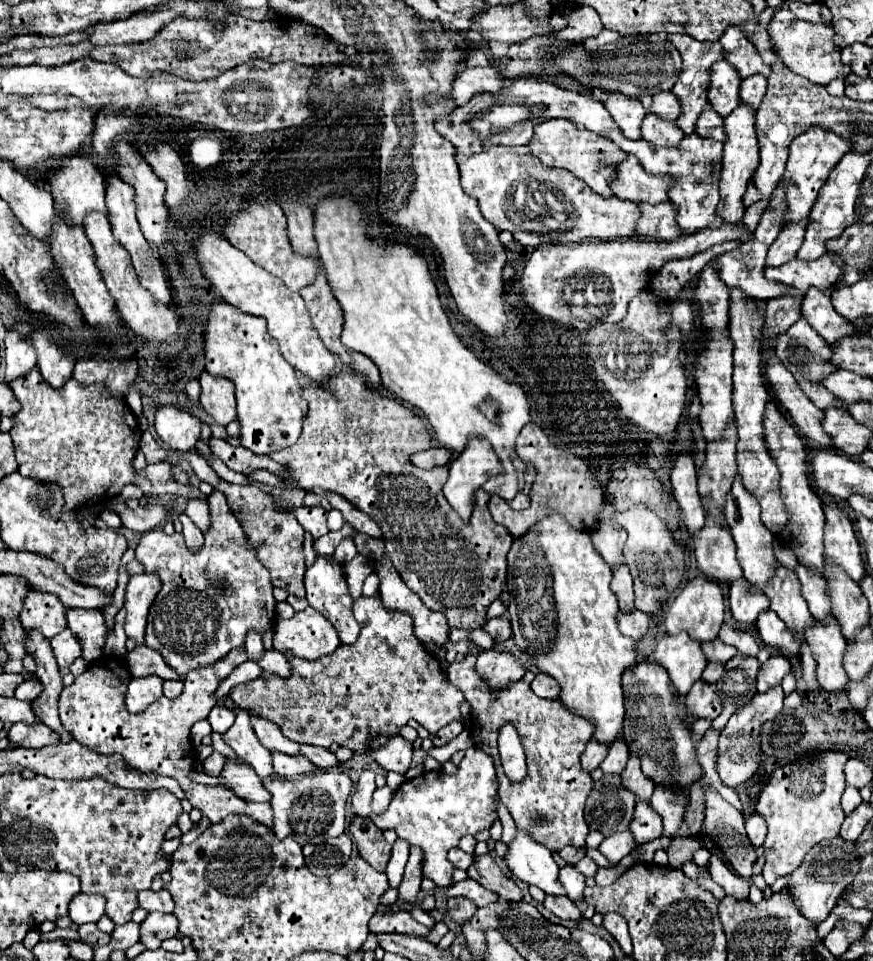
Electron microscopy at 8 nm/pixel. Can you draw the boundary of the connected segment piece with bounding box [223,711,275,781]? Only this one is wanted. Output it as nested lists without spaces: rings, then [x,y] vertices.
[[[237,711],[235,723],[223,737],[233,747],[237,757],[255,769],[255,773],[259,775],[261,781],[275,775],[273,763],[271,763],[271,753],[255,737],[253,727],[249,723],[249,715],[245,715],[245,711]]]

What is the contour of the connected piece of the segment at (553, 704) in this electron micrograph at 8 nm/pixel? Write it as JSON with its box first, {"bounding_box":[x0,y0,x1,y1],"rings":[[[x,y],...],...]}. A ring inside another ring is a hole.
{"bounding_box":[447,647,593,851],"rings":[[[477,647],[465,657],[465,661],[449,663],[447,677],[455,687],[463,691],[465,699],[471,705],[469,733],[473,737],[473,743],[481,751],[491,755],[495,761],[501,803],[509,809],[513,821],[521,829],[533,833],[533,837],[545,843],[551,851],[559,851],[565,845],[573,845],[579,849],[585,847],[585,837],[589,833],[589,827],[583,819],[583,809],[585,809],[585,799],[593,787],[593,779],[589,773],[581,769],[579,757],[585,751],[587,741],[591,739],[593,723],[579,715],[573,715],[557,699],[537,697],[531,691],[531,687],[523,681],[517,681],[509,685],[505,691],[499,691],[495,695],[475,671],[475,657],[479,651],[481,649]],[[509,721],[517,727],[527,755],[529,773],[521,783],[511,783],[505,777],[497,753],[499,729]]]}

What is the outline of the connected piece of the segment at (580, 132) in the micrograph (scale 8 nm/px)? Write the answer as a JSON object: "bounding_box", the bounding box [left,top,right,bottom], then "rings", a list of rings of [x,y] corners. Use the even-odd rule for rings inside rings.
{"bounding_box":[529,119,625,197],"rings":[[[550,119],[537,124],[534,127],[533,139],[529,141],[529,149],[547,167],[561,167],[571,171],[575,177],[585,181],[595,193],[603,197],[613,195],[609,189],[609,181],[615,177],[615,171],[611,165],[615,165],[615,161],[621,161],[625,157],[625,153],[621,153],[621,149],[611,139],[599,137],[593,131],[581,125],[577,127],[567,119]]]}

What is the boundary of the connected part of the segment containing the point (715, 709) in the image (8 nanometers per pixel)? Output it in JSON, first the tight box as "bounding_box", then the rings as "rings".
{"bounding_box":[683,681,721,719],"rings":[[[697,681],[691,691],[683,697],[685,709],[695,719],[717,719],[721,713],[721,703],[717,699],[717,687],[705,681]]]}

